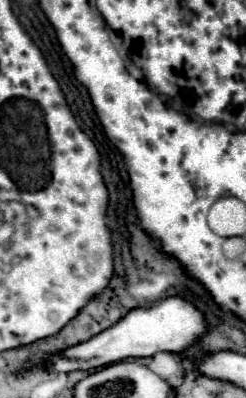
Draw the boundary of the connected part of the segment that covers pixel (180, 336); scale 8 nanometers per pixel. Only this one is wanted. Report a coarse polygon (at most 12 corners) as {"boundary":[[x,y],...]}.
{"boundary":[[175,295],[45,361],[47,371],[179,353],[205,331]]}

